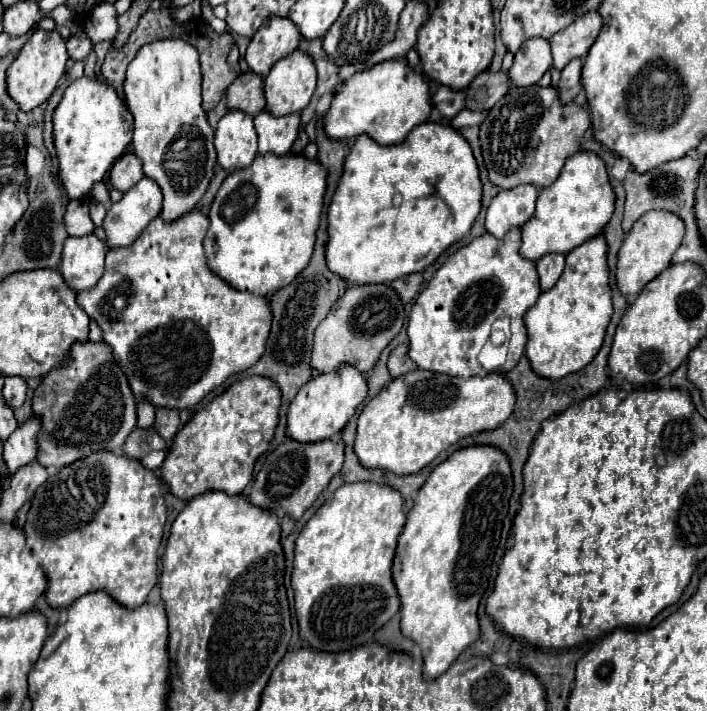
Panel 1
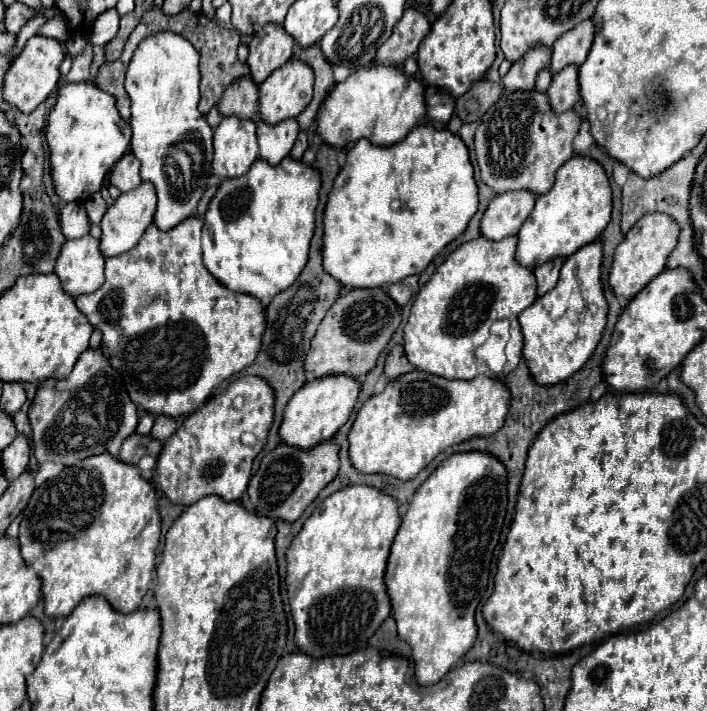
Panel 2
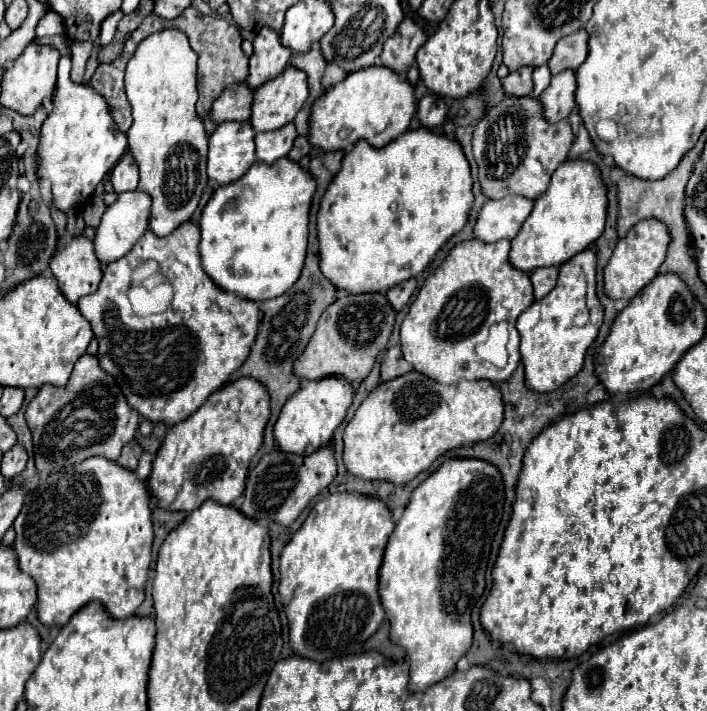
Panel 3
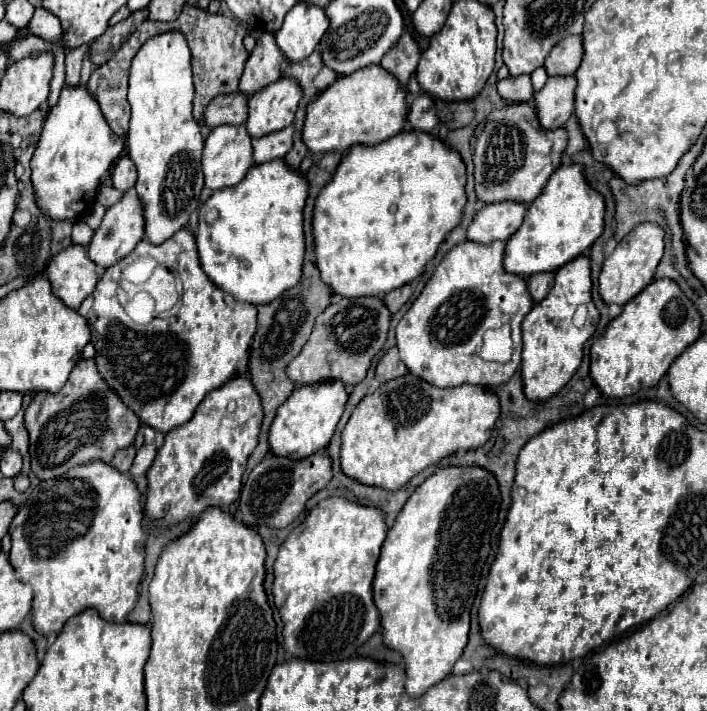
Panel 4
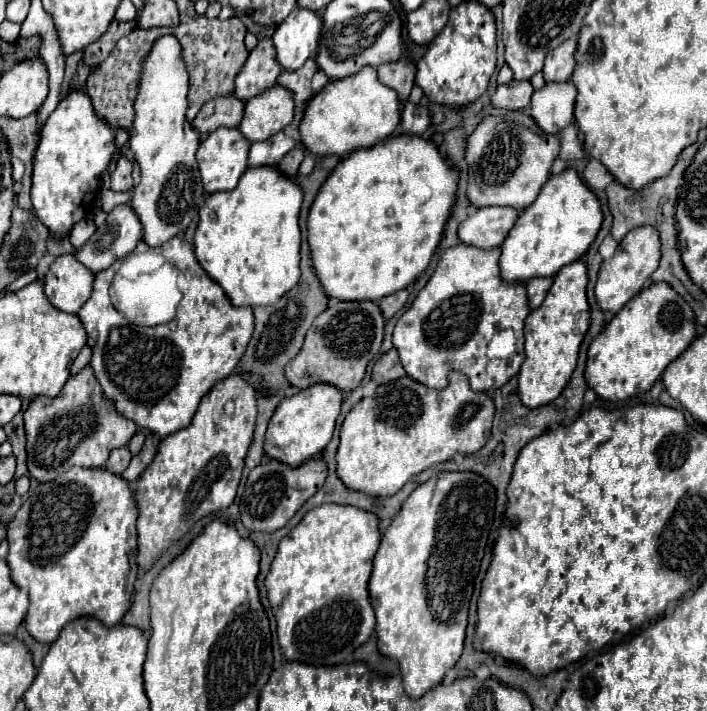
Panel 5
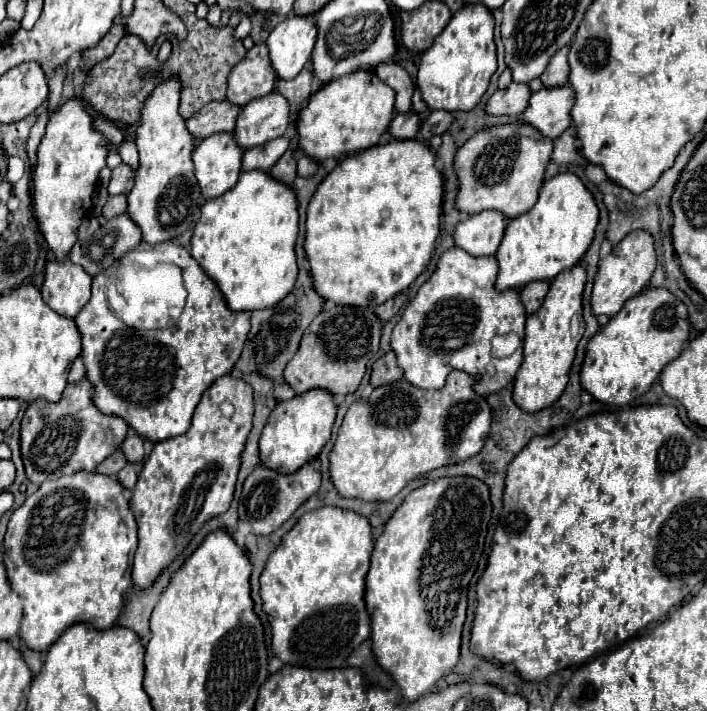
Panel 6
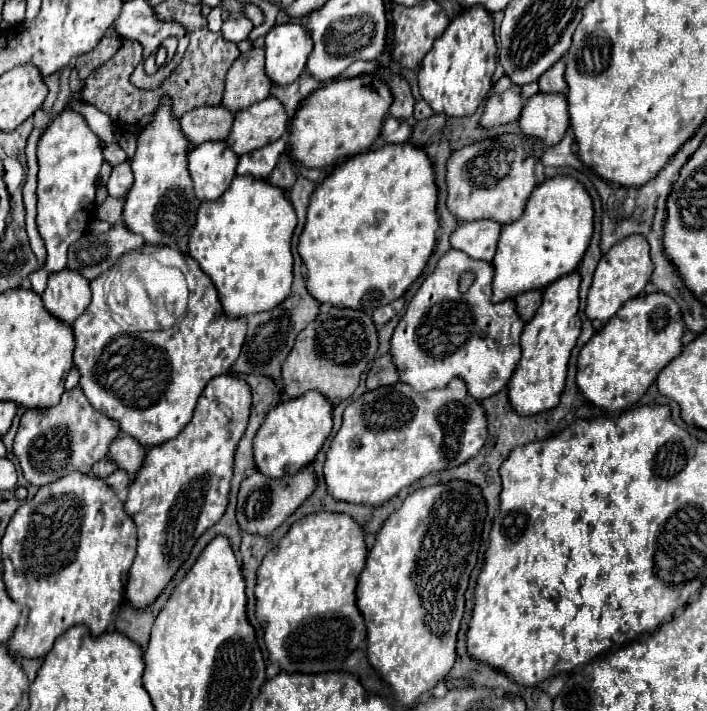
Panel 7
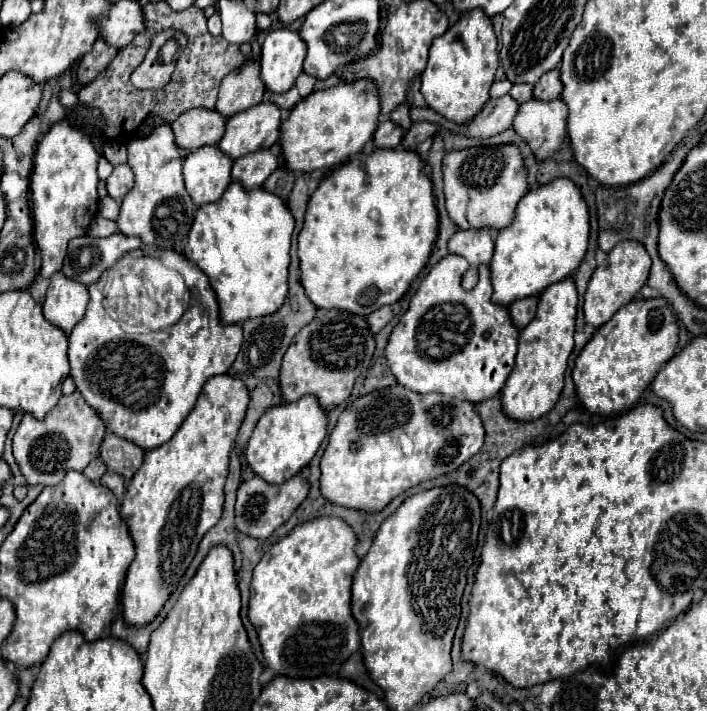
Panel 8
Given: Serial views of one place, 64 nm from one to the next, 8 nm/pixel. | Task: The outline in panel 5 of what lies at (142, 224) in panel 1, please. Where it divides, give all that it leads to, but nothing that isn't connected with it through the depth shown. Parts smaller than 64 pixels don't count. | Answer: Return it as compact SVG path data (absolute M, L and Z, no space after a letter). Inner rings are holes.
M120 204L108 212L106 222L96 228L96 234L76 250L76 258L96 274L128 256L140 240L142 224L136 212L132 212L130 204Z

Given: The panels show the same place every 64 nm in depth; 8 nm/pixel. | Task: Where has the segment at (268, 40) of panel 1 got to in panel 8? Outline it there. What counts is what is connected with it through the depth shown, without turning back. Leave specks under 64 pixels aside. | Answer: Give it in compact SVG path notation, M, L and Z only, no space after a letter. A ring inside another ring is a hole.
M248 58L240 68L224 76L220 84L216 110L230 118L232 114L238 114L246 108L260 104L262 98L264 84L260 84L260 60Z

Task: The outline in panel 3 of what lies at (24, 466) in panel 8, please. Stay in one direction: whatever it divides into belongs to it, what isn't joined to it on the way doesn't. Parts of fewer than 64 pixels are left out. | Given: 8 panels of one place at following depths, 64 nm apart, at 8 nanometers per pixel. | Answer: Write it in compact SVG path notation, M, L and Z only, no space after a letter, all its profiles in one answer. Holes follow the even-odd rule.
M84 354L64 388L44 384L38 390L26 408L26 422L34 436L36 468L40 474L50 474L92 456L116 460L122 446L136 436L140 414L126 404L120 386L116 386L116 378L100 368L98 356Z

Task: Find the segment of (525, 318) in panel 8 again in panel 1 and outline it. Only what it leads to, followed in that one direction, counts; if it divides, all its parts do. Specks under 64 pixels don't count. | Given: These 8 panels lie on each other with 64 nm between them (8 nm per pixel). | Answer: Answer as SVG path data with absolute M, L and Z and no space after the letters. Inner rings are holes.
M542 256L538 262L536 262L536 268L538 268L538 276L540 276L540 288L546 292L550 290L560 274L564 272L564 256Z

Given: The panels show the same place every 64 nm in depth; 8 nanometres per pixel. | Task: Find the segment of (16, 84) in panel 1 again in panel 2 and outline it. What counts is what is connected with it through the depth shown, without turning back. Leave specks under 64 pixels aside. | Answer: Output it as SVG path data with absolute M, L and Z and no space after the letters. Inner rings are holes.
M32 36L24 50L18 54L18 58L14 58L14 62L10 64L6 78L4 78L4 100L12 106L16 106L20 112L30 114L34 108L38 108L48 96L50 92L56 88L58 80L60 80L60 64L64 60L66 52L64 46L56 40L56 38L46 38L46 36Z

